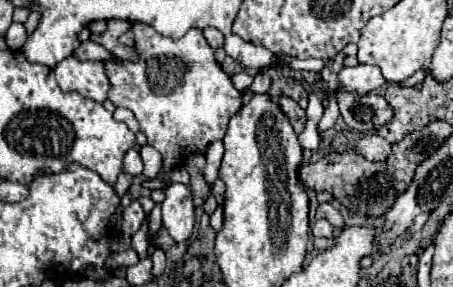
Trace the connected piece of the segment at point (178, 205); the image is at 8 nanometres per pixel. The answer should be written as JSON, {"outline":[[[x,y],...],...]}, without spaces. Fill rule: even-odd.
{"outline":[[[169,184],[163,200],[163,226],[175,242],[185,242],[195,224],[195,206],[185,184]]]}

